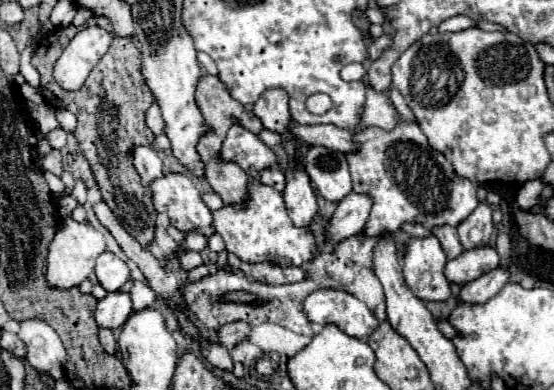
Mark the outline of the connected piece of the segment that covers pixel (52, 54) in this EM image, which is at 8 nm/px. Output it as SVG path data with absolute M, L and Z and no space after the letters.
M71 24L43 36L31 58L31 64L41 74L41 92L45 96L45 102L53 108L67 108L77 116L77 130L73 134L83 156L91 164L93 176L103 194L103 202L111 208L117 220L139 240L139 244L147 246L153 240L157 212L153 208L149 188L141 184L139 174L133 168L131 150L135 146L149 146L155 138L153 132L145 126L145 110L155 102L155 98L151 96L151 90L147 88L139 68L139 48L129 36L121 38L113 34L113 42L107 54L95 64L85 84L77 92L67 92L53 80L53 64L77 32L79 28Z

